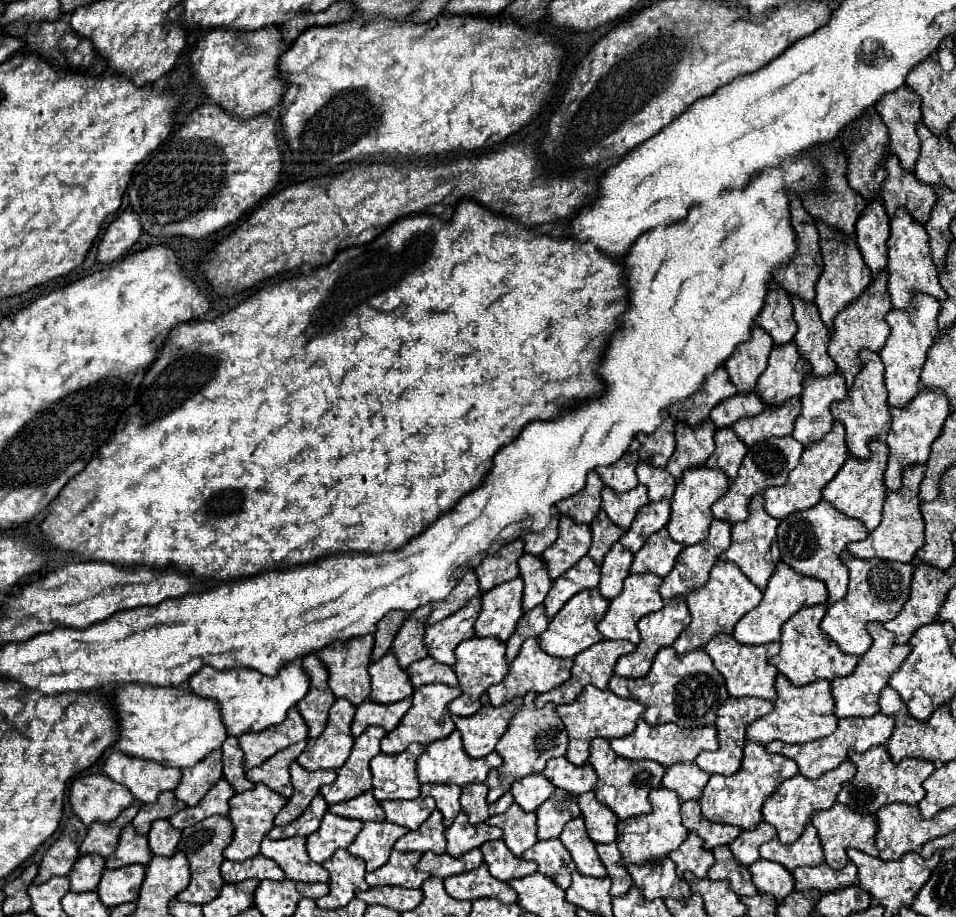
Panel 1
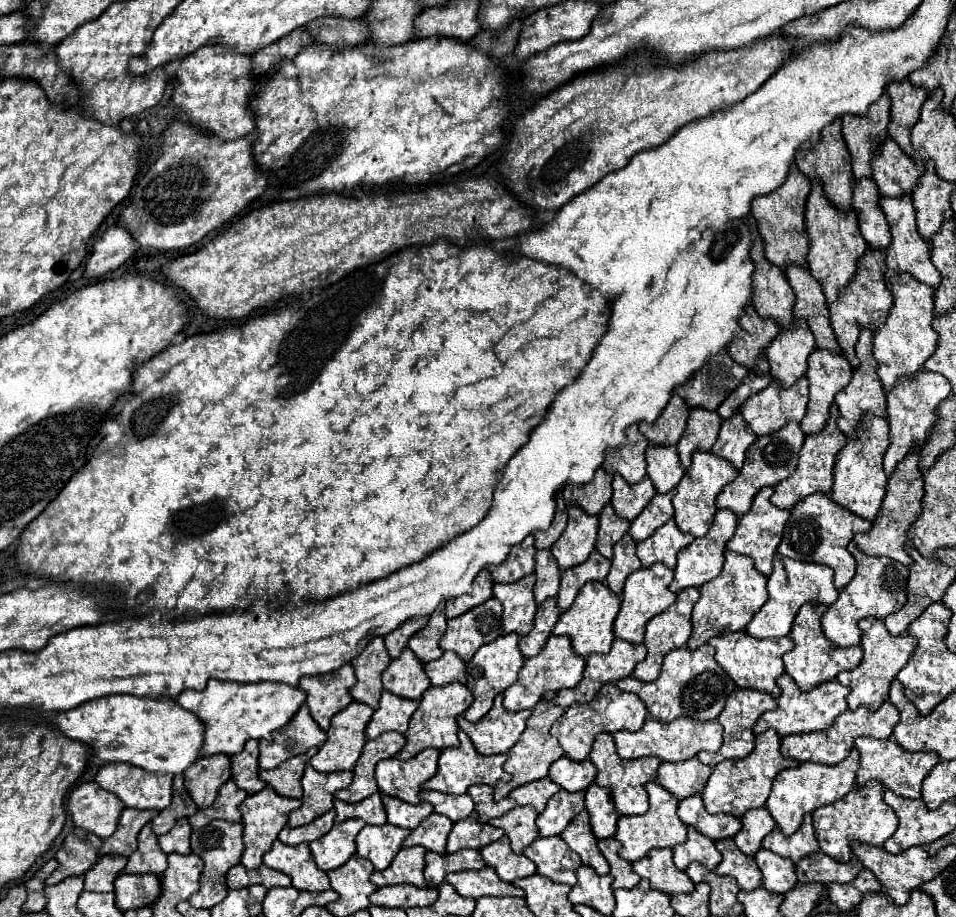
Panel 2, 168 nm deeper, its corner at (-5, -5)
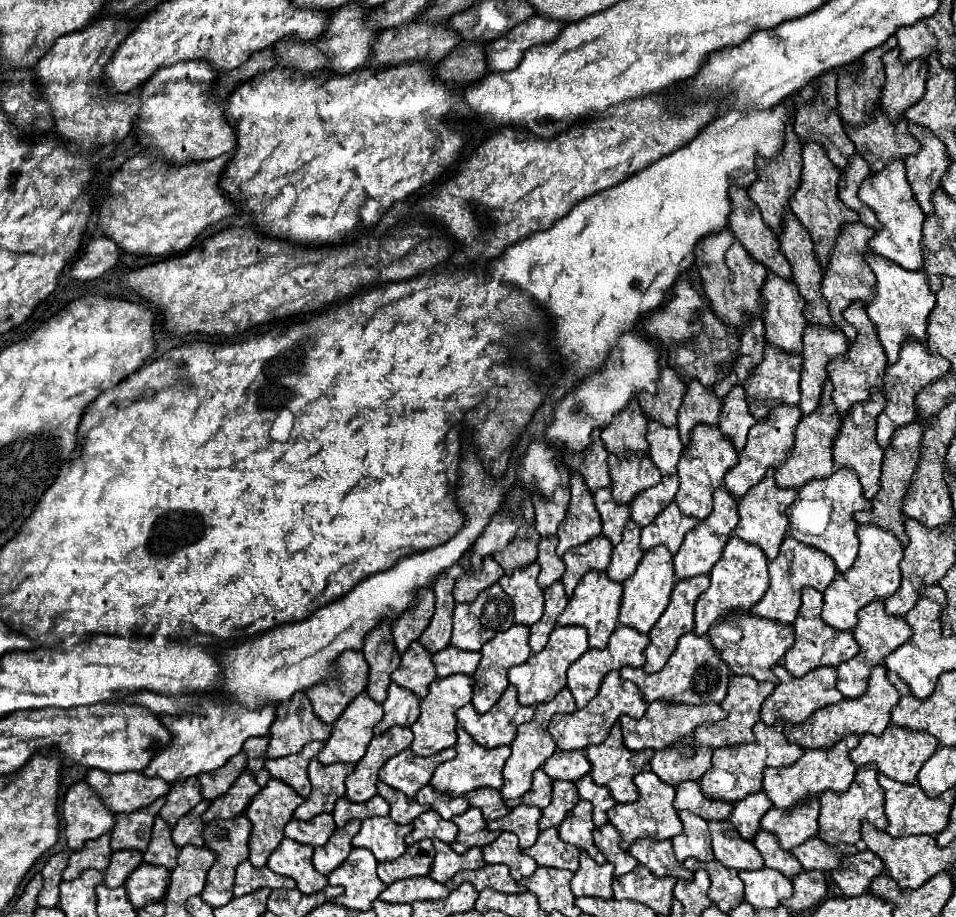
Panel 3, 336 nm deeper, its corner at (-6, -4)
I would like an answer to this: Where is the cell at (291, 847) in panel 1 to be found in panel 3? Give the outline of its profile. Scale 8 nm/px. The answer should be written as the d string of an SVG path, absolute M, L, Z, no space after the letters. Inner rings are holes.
M282 839L280 847L270 855L268 867L278 873L292 877L302 893L318 893L328 885L326 875L318 873L312 865L312 847L296 843L292 839Z

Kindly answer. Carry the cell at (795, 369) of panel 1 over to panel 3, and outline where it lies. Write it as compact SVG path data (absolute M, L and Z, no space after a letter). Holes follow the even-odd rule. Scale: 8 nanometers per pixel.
M768 273L766 283L764 283L764 301L766 301L766 311L762 315L764 327L766 327L766 343L772 347L778 347L790 355L800 355L802 353L802 331L806 329L806 319L802 315L804 309L804 299L800 299L800 293L796 291L796 285L792 281L780 279L778 275Z

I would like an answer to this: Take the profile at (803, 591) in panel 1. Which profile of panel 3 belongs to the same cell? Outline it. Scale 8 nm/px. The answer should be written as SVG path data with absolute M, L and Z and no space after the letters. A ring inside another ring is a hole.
M784 539L778 557L768 565L768 573L770 573L770 591L750 609L750 613L760 619L770 619L770 621L778 621L784 625L792 625L802 605L802 597L800 597L802 589L814 587L816 591L826 591L830 583L836 579L838 569L832 563L832 559L824 555L822 551L796 543L796 539Z

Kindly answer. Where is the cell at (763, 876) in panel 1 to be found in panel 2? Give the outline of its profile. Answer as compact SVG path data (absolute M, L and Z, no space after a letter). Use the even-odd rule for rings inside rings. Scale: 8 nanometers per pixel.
M759 848L755 860L763 872L763 888L767 888L769 892L785 894L797 884L795 864L791 864L791 860L783 860L781 856L767 852L765 848Z

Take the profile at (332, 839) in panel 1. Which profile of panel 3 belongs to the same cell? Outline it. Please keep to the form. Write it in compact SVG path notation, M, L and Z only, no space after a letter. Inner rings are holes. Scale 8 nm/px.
M360 819L348 821L342 829L336 829L334 835L324 845L314 849L314 867L320 873L328 875L330 871L334 871L336 867L340 867L346 861L346 857L352 851L350 841L360 831L360 825L362 825Z

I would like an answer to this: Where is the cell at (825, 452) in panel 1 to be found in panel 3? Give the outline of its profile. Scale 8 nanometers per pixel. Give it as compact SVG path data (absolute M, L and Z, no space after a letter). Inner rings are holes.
M826 381L824 389L822 389L822 399L820 399L818 409L812 415L800 419L800 423L796 427L796 443L794 443L792 455L790 455L788 463L784 463L784 467L778 467L776 473L774 473L774 479L776 479L778 487L782 487L782 489L802 489L806 483L810 483L814 479L826 479L834 473L832 445L834 445L834 439L838 437L842 419L836 413L836 407L834 407L834 401L832 401L832 391L834 391L832 383Z

